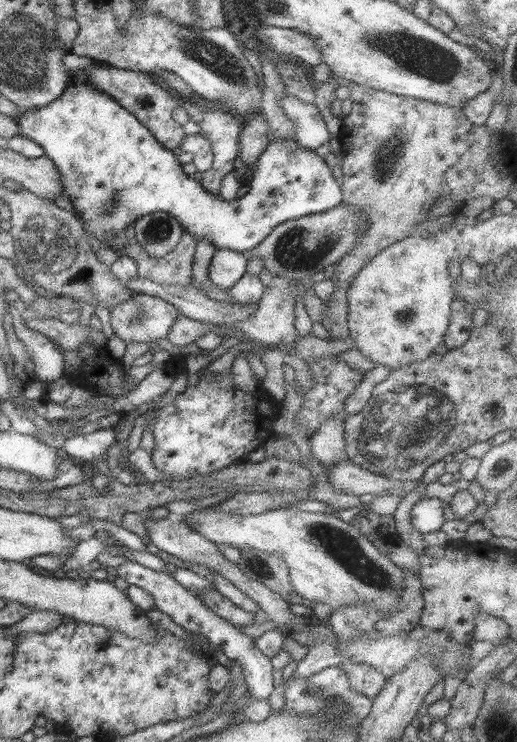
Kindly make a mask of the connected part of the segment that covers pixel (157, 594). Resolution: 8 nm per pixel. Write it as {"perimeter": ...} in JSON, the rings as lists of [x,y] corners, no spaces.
{"perimeter":[[[125,560],[116,568],[116,576],[122,578],[127,584],[142,588],[150,594],[156,604],[156,609],[169,616],[174,624],[179,625],[185,631],[196,633],[209,645],[225,654],[229,660],[237,661],[243,673],[244,682],[251,692],[251,697],[257,700],[265,700],[273,690],[271,679],[271,663],[269,659],[255,646],[254,641],[225,620],[217,617],[195,594],[175,582],[173,577],[161,572],[156,572],[131,560]]]}

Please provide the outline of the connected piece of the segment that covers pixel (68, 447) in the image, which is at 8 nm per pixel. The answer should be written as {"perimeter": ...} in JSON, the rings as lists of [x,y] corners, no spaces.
{"perimeter":[[[99,428],[89,434],[73,433],[65,439],[61,454],[68,458],[78,458],[84,462],[105,459],[107,448],[114,444],[114,428]]]}

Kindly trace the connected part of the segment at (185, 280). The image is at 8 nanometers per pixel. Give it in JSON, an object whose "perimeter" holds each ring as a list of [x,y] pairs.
{"perimeter":[[[124,230],[115,233],[105,241],[104,246],[113,252],[121,252],[135,261],[136,274],[161,285],[192,284],[191,265],[195,252],[195,237],[187,230],[182,235],[171,252],[165,256],[155,258],[147,255],[135,239],[127,240]]]}

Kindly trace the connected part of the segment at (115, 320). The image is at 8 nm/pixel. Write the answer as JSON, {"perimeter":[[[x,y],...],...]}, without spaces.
{"perimeter":[[[146,294],[131,295],[127,301],[110,308],[110,326],[113,336],[126,345],[129,341],[150,344],[163,339],[177,318],[178,309],[167,301]]]}

